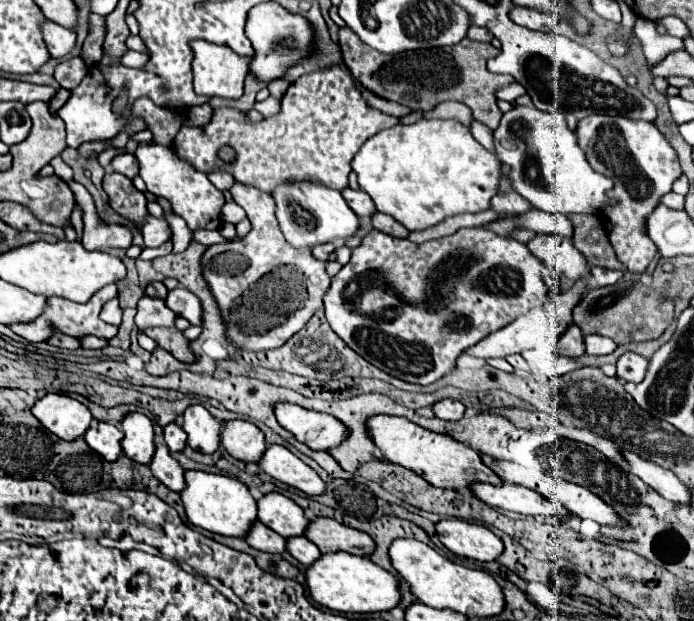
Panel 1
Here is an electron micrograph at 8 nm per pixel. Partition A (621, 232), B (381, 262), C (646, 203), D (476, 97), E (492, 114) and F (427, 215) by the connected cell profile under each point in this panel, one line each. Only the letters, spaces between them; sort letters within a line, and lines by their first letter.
A C
B
D E
F

